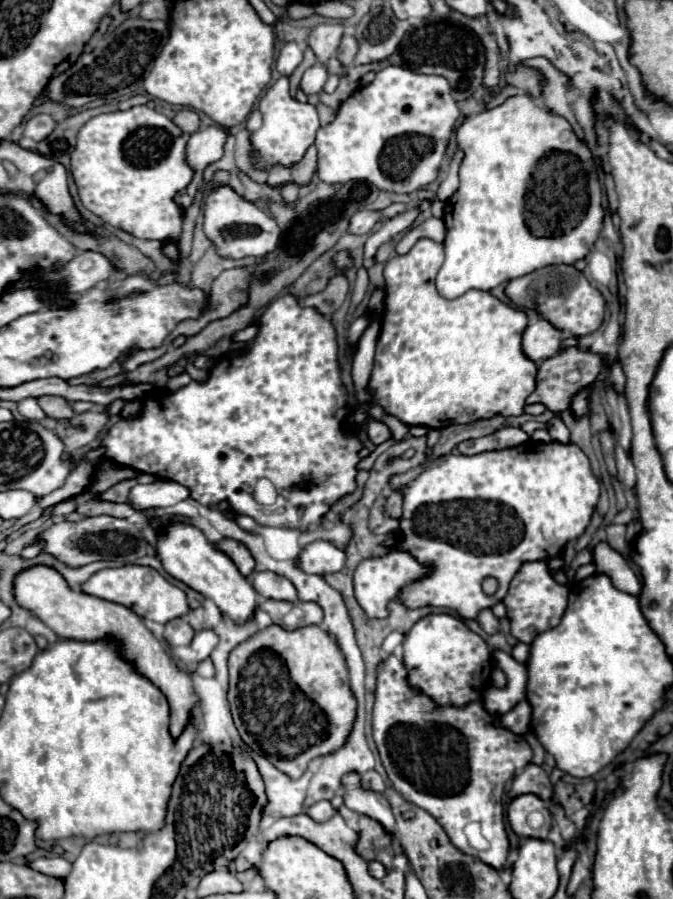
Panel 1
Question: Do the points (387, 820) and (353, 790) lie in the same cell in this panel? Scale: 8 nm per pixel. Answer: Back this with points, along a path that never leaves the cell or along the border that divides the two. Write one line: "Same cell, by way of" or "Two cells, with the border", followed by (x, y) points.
Same cell, by way of (370, 803)

